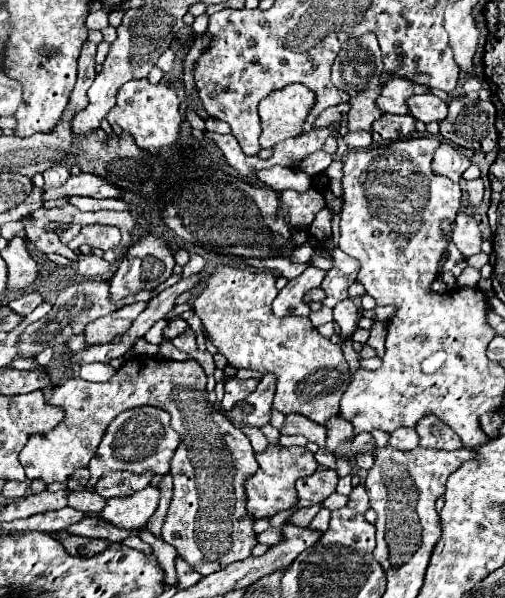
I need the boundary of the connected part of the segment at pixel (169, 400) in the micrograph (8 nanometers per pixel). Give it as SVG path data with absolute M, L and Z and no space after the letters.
M131 357L105 383L91 383L81 377L65 381L49 399L49 403L65 409L65 419L57 429L45 435L33 435L19 455L27 479L41 479L47 485L55 481L67 483L75 469L87 467L105 429L119 413L141 405L165 409L181 441L171 459L173 499L161 529L163 539L201 575L243 561L257 545L257 535L253 531L255 519L247 511L245 483L255 475L259 463L245 433L209 403L205 385L207 375L195 359L159 361L157 357L145 357L145 361L143 357Z

